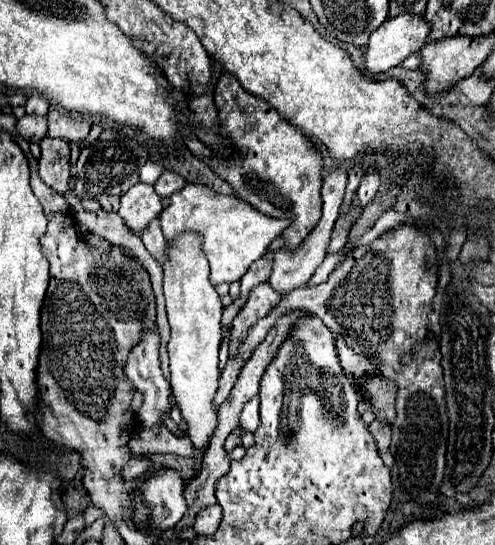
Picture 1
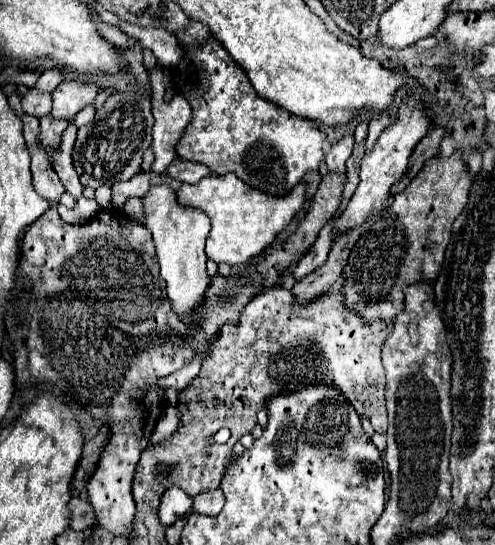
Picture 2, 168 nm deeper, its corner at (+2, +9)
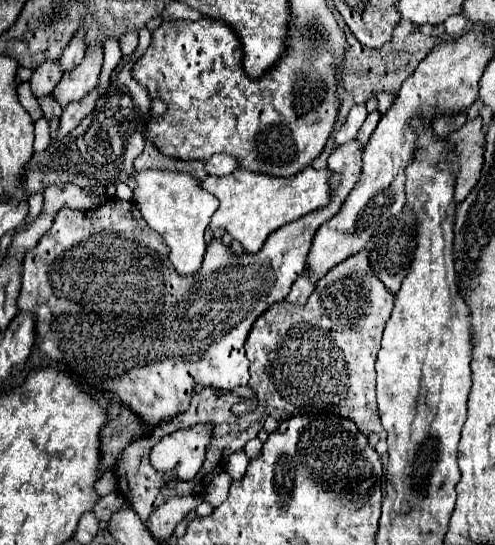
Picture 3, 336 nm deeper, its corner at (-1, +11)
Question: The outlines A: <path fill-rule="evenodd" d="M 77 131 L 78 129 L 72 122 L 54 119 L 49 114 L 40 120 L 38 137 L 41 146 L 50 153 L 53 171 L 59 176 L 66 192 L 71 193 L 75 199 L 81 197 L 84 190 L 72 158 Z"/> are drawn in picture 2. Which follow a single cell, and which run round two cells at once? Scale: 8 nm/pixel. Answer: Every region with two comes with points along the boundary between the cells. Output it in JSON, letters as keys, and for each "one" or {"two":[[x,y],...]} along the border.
{"A":{"two":[[68,122],[60,137],[58,146],[50,153]]}}

